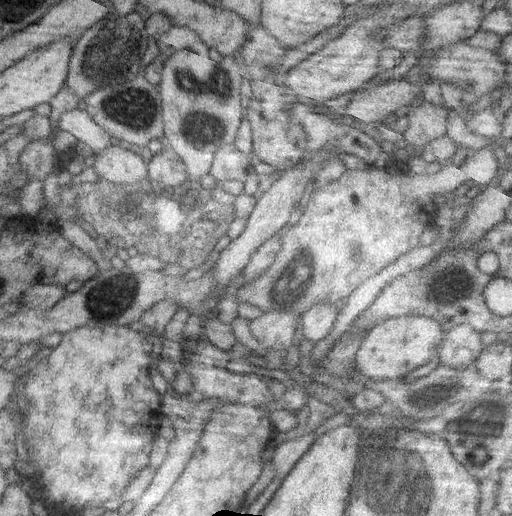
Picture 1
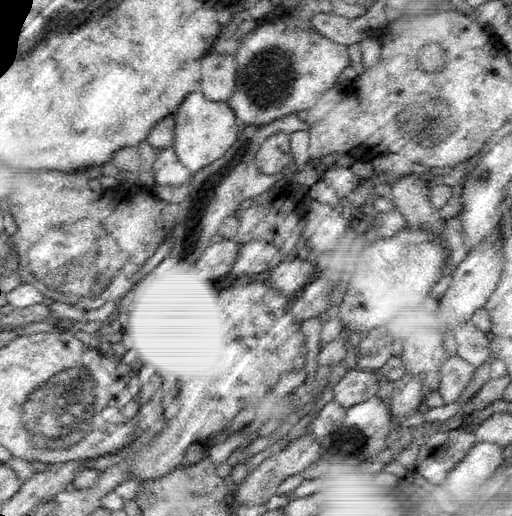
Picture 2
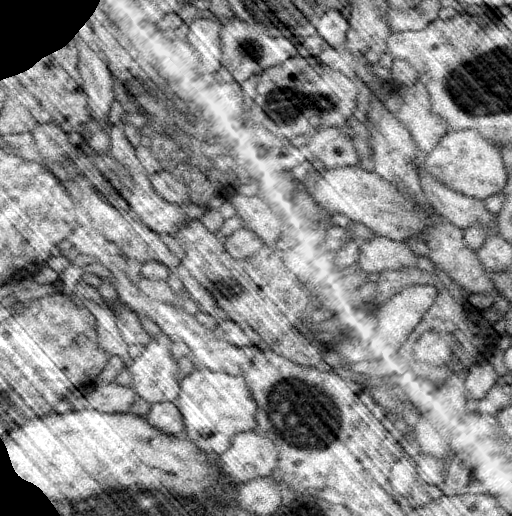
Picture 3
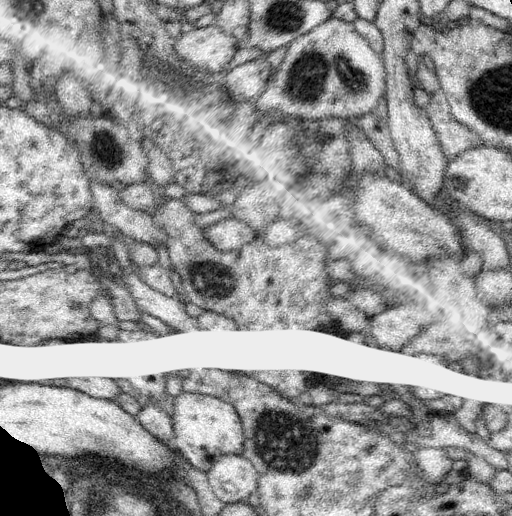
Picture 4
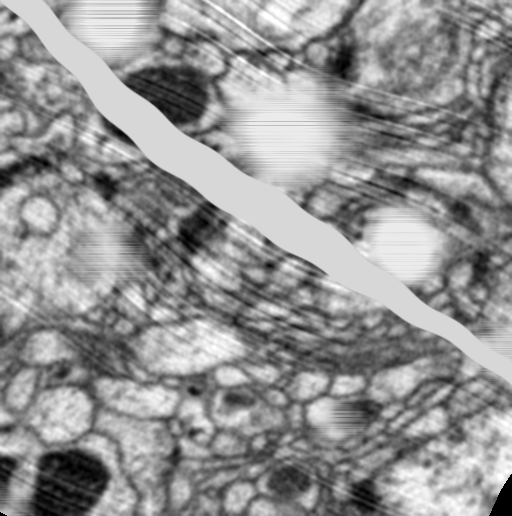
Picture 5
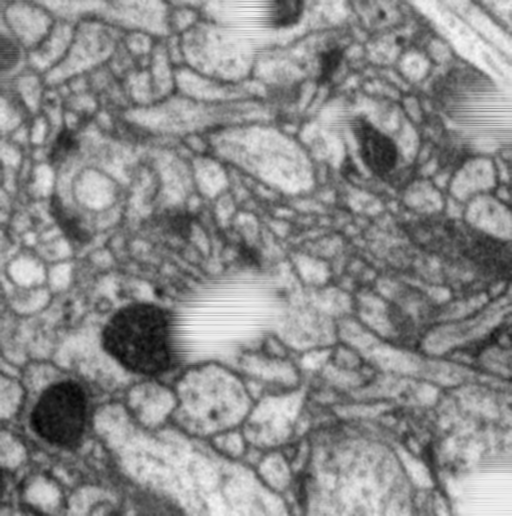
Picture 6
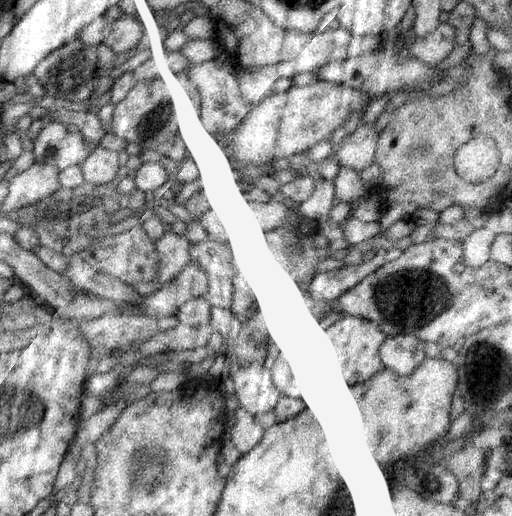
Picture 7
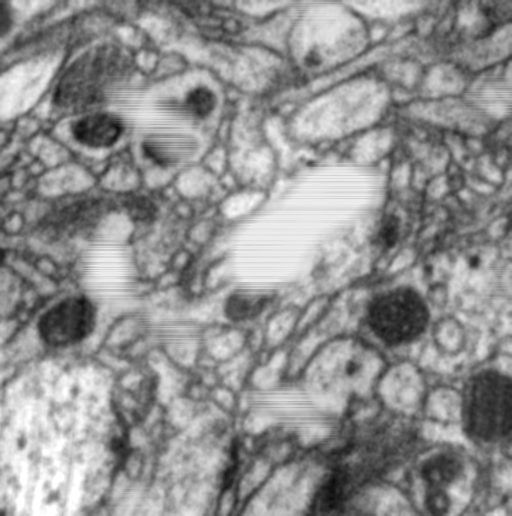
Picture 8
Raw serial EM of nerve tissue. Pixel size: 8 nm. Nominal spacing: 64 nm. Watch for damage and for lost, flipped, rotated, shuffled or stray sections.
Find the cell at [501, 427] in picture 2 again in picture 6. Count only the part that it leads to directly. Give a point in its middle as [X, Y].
[414, 65]

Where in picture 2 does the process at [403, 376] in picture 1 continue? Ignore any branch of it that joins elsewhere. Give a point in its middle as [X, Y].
[205, 128]

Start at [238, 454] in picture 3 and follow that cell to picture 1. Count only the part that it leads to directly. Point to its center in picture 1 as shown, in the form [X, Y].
[462, 347]

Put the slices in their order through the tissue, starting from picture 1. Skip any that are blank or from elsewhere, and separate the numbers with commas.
1, 8, 4, 3, 6, 7, 5, 2

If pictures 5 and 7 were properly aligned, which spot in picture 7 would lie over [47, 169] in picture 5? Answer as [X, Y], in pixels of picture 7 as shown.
[479, 210]

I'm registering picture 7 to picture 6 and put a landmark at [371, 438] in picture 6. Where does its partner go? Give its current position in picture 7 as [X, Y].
[157, 395]

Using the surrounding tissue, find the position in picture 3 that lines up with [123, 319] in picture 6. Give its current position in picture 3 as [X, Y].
[330, 421]

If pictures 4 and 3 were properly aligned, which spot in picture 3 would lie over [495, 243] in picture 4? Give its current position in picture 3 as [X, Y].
[486, 221]

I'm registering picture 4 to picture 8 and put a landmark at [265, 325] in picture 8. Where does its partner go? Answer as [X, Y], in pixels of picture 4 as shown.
[202, 311]

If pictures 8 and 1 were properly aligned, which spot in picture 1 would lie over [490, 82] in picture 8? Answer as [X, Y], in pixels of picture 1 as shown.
[491, 21]

